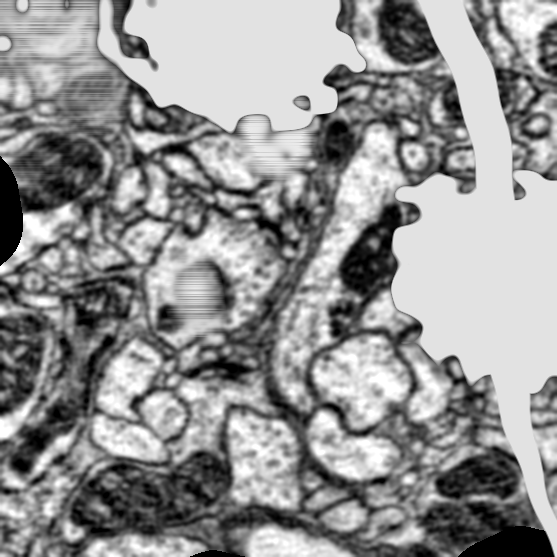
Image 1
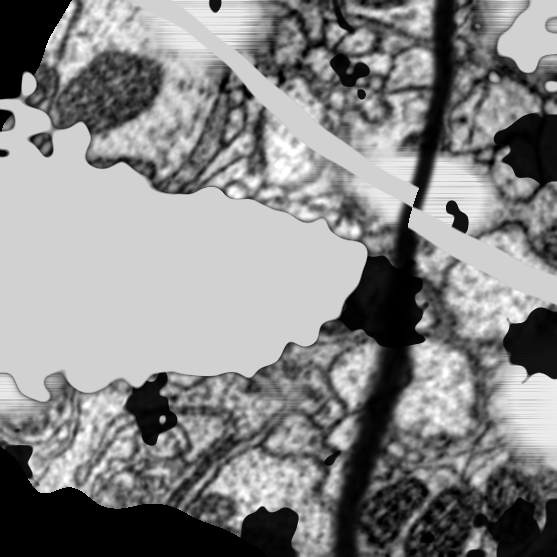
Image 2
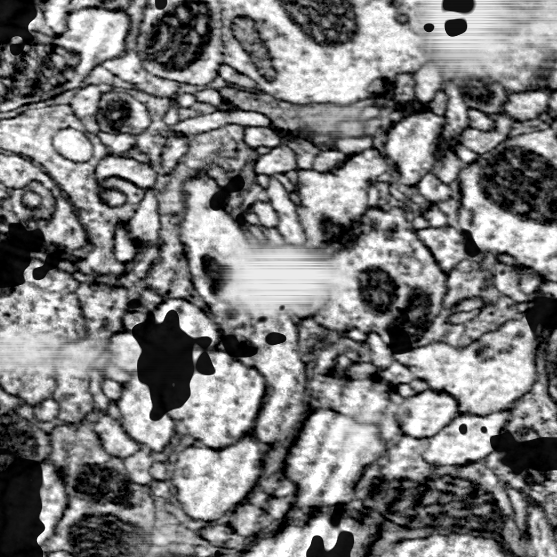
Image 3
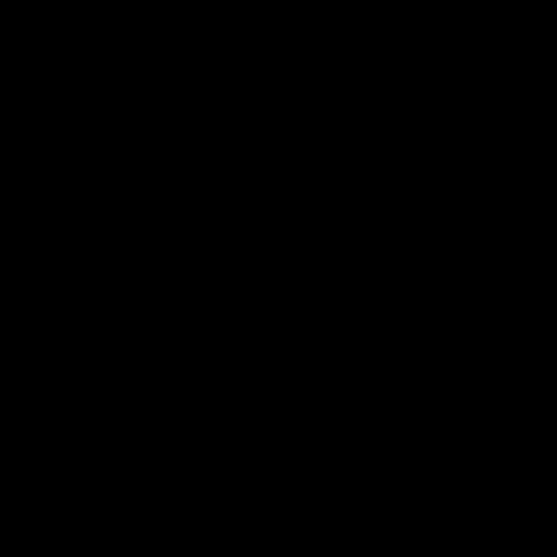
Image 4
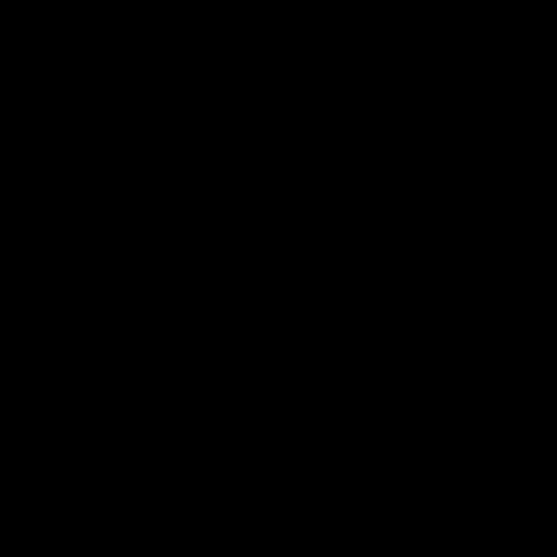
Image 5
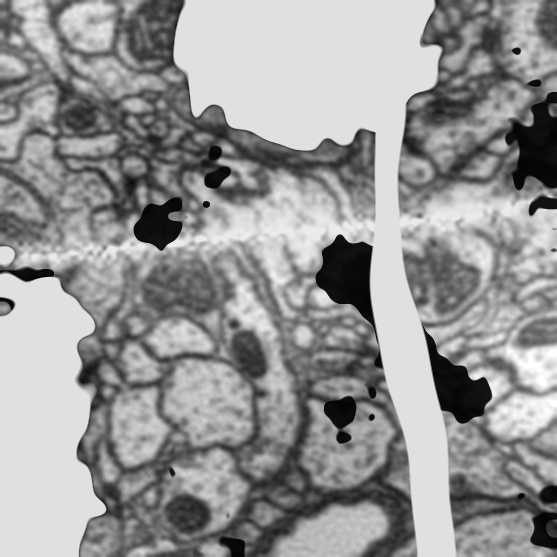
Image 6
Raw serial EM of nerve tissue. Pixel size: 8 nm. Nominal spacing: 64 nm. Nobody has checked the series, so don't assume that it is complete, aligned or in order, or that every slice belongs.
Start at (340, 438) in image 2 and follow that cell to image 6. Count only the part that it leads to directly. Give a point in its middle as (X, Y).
(138, 366)

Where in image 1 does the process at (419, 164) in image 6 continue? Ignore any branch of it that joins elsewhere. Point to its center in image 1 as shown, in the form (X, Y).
(130, 188)

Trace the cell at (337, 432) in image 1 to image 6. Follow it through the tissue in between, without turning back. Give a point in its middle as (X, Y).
(201, 493)

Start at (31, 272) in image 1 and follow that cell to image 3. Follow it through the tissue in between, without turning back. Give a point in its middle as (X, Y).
(486, 378)

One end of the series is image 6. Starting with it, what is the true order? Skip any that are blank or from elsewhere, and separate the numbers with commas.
6, 3, 2, 1

